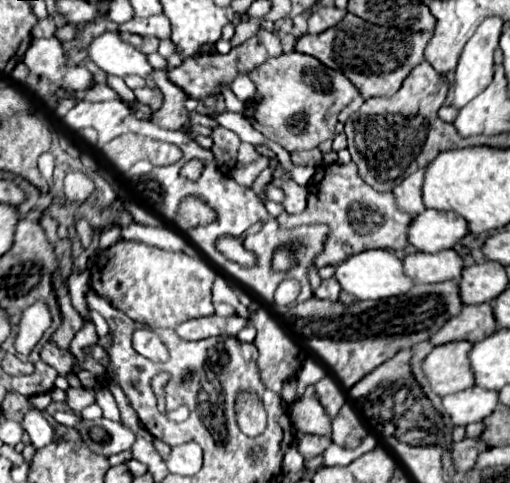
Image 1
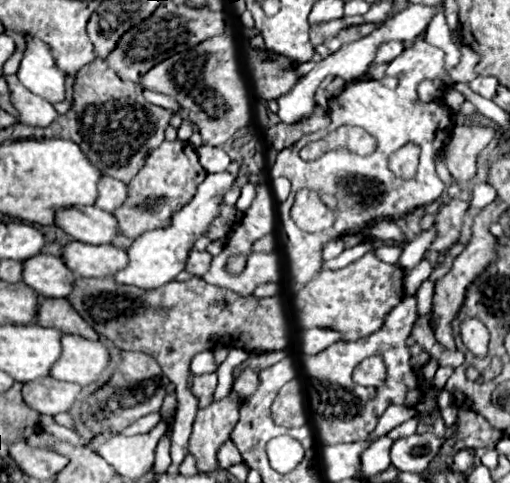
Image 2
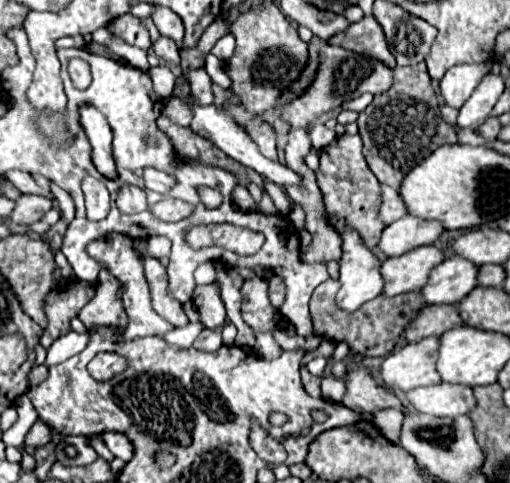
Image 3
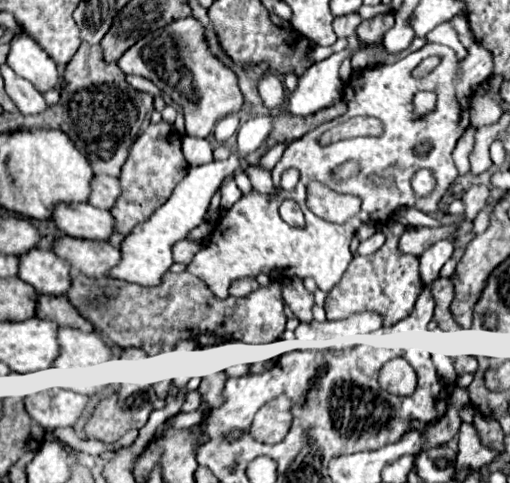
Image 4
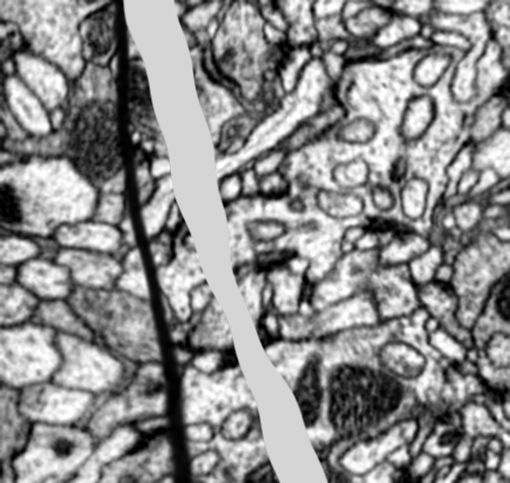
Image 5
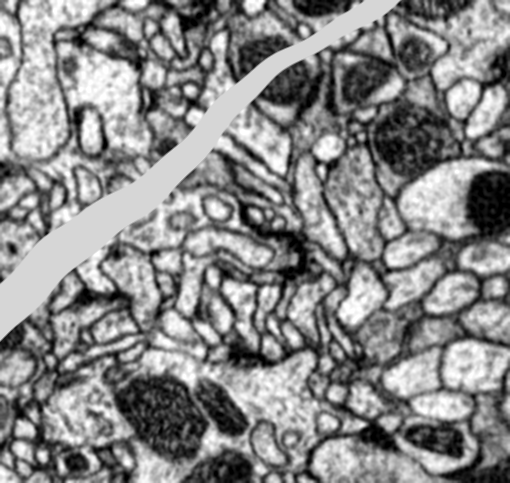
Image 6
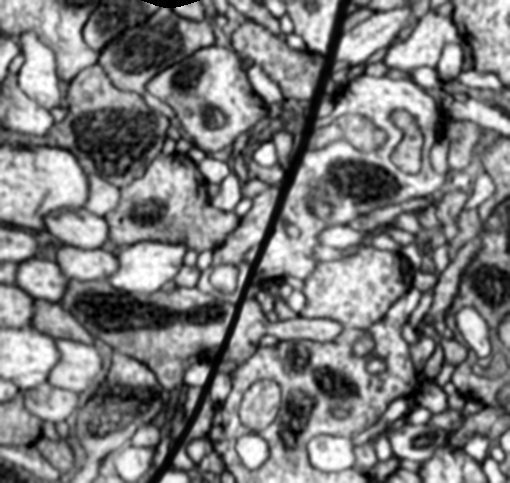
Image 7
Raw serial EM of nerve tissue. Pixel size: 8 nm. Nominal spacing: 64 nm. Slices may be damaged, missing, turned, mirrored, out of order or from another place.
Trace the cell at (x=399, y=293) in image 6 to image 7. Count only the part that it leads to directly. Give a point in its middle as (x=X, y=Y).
(x=77, y=265)

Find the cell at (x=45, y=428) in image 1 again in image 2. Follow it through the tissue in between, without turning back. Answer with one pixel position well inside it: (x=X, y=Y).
(x=462, y=462)

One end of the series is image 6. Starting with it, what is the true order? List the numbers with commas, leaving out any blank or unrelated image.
6, 3, 5, 4, 2, 7, 1

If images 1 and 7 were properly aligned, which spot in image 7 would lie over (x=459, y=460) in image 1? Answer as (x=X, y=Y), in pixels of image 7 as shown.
(x=53, y=457)

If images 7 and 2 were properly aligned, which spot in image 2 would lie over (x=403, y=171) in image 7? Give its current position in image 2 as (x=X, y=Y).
(x=400, y=179)

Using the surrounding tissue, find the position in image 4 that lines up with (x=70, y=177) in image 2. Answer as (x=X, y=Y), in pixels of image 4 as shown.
(x=57, y=169)

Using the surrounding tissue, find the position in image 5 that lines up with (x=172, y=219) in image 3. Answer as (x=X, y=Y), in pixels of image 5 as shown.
(x=341, y=210)

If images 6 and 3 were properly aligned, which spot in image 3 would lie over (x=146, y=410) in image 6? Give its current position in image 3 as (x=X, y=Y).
(x=141, y=403)

